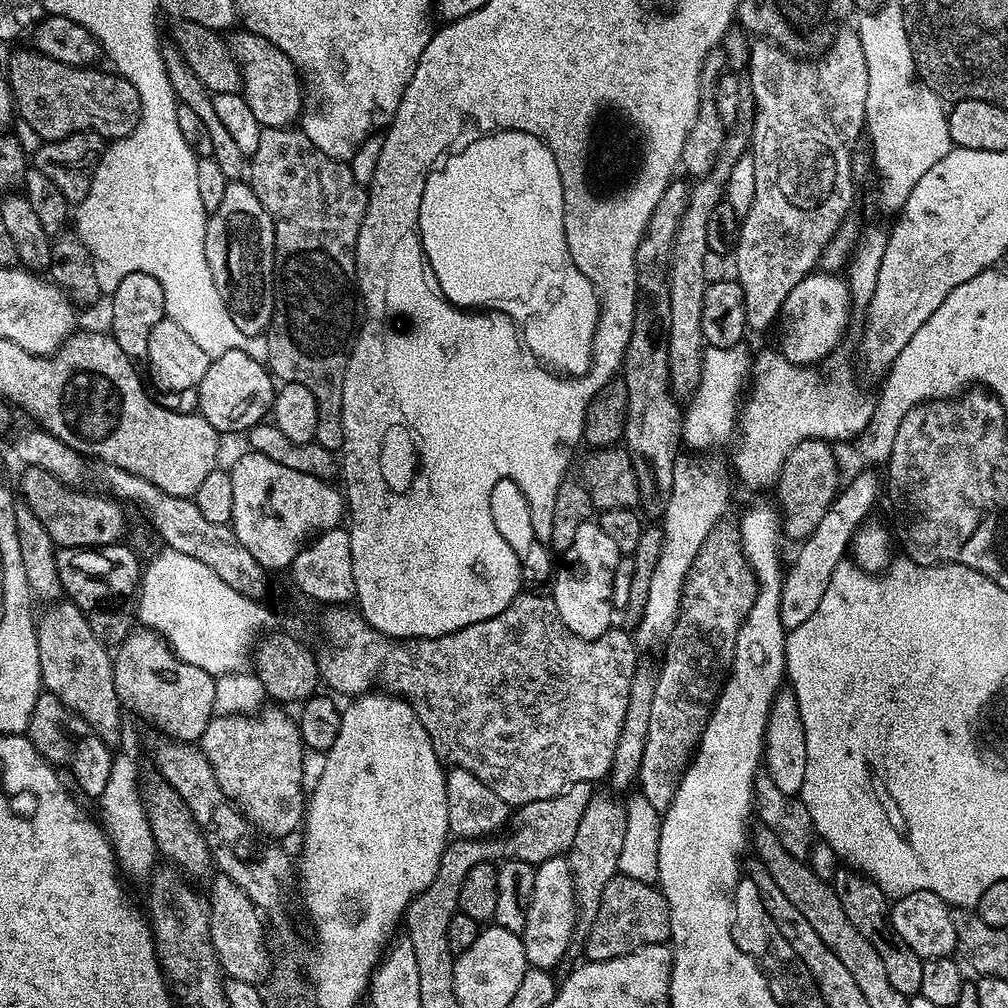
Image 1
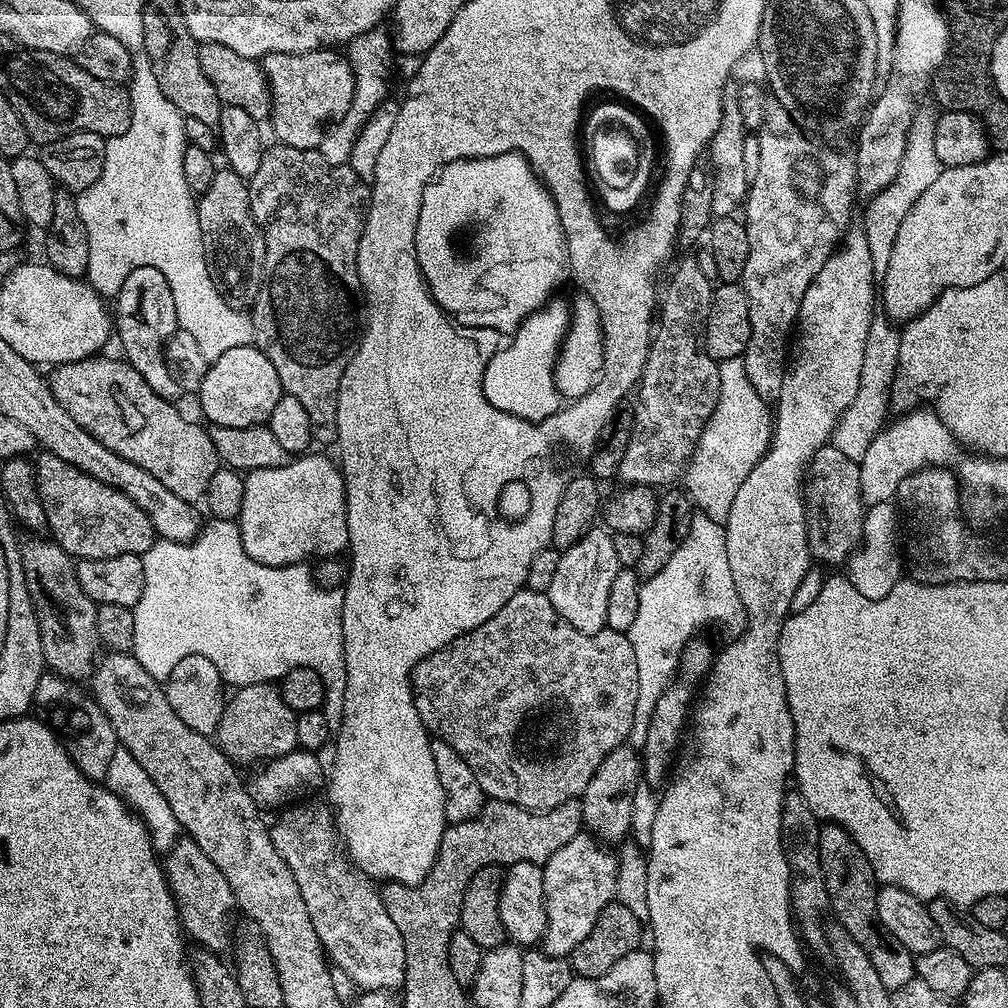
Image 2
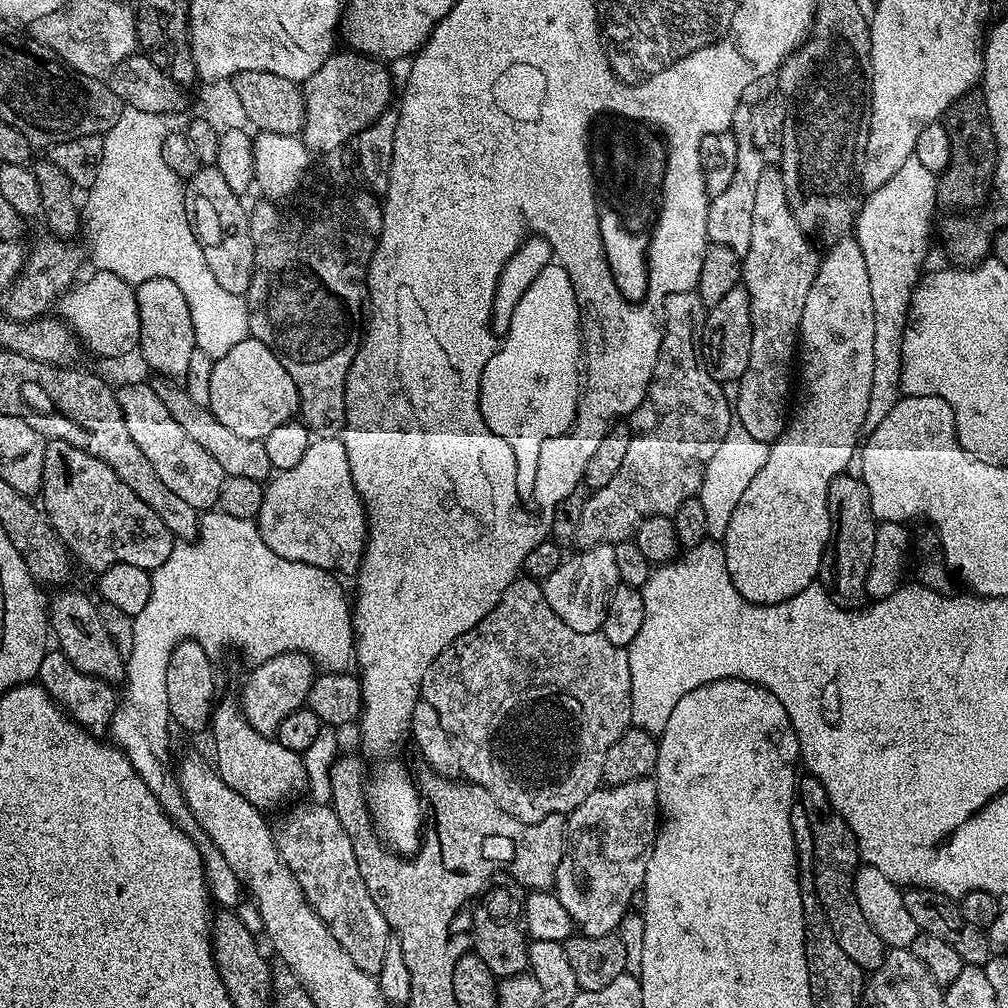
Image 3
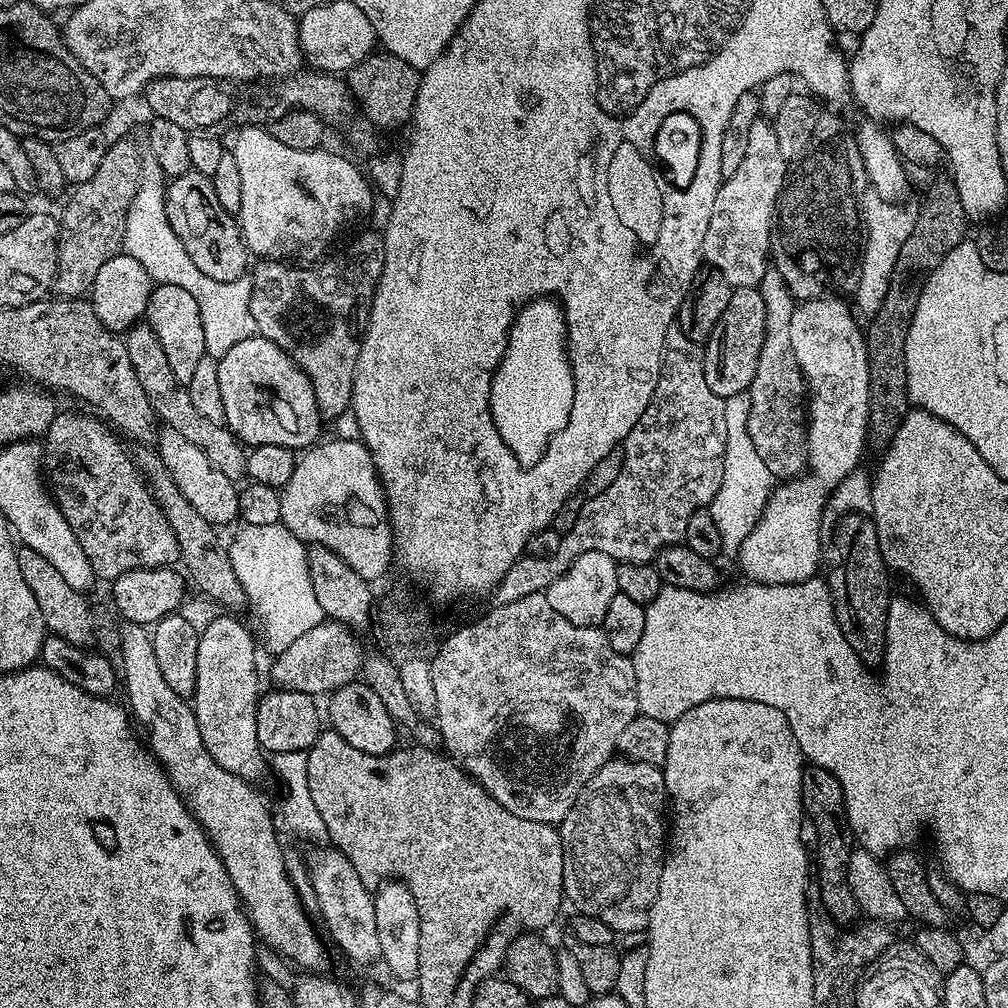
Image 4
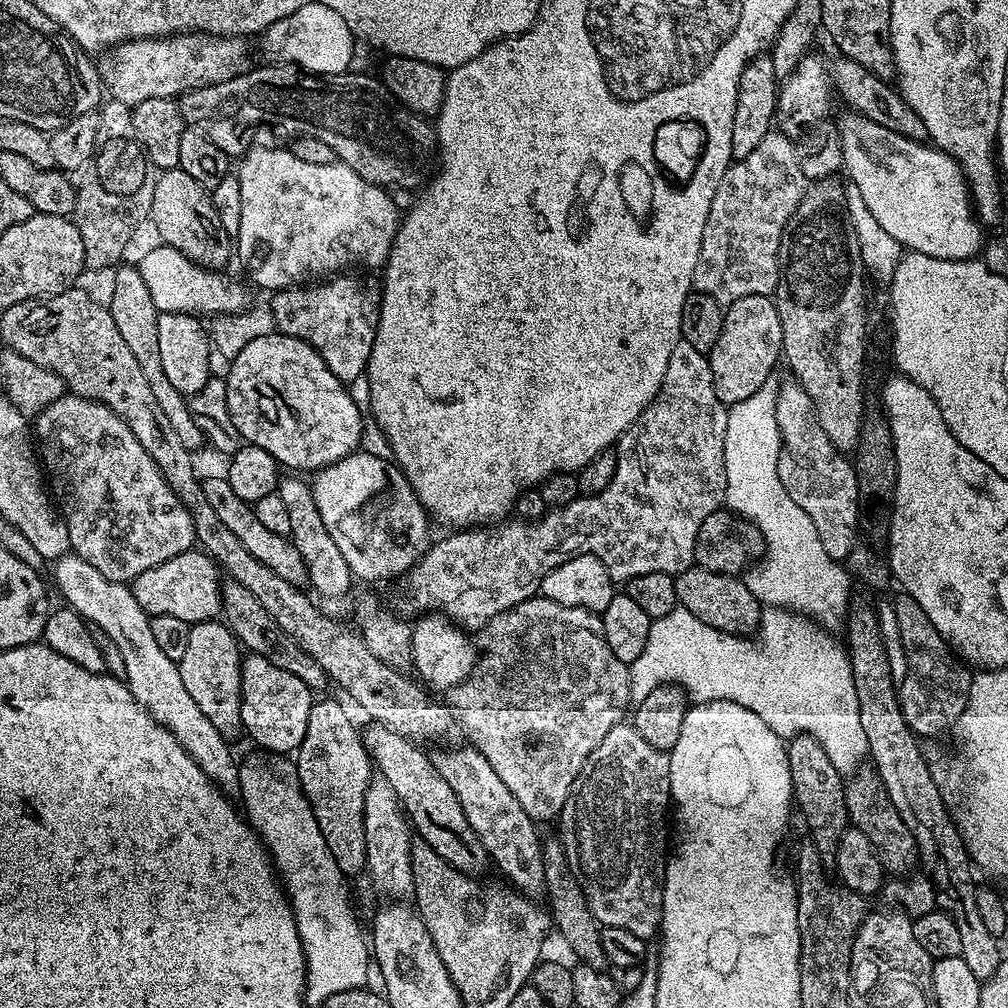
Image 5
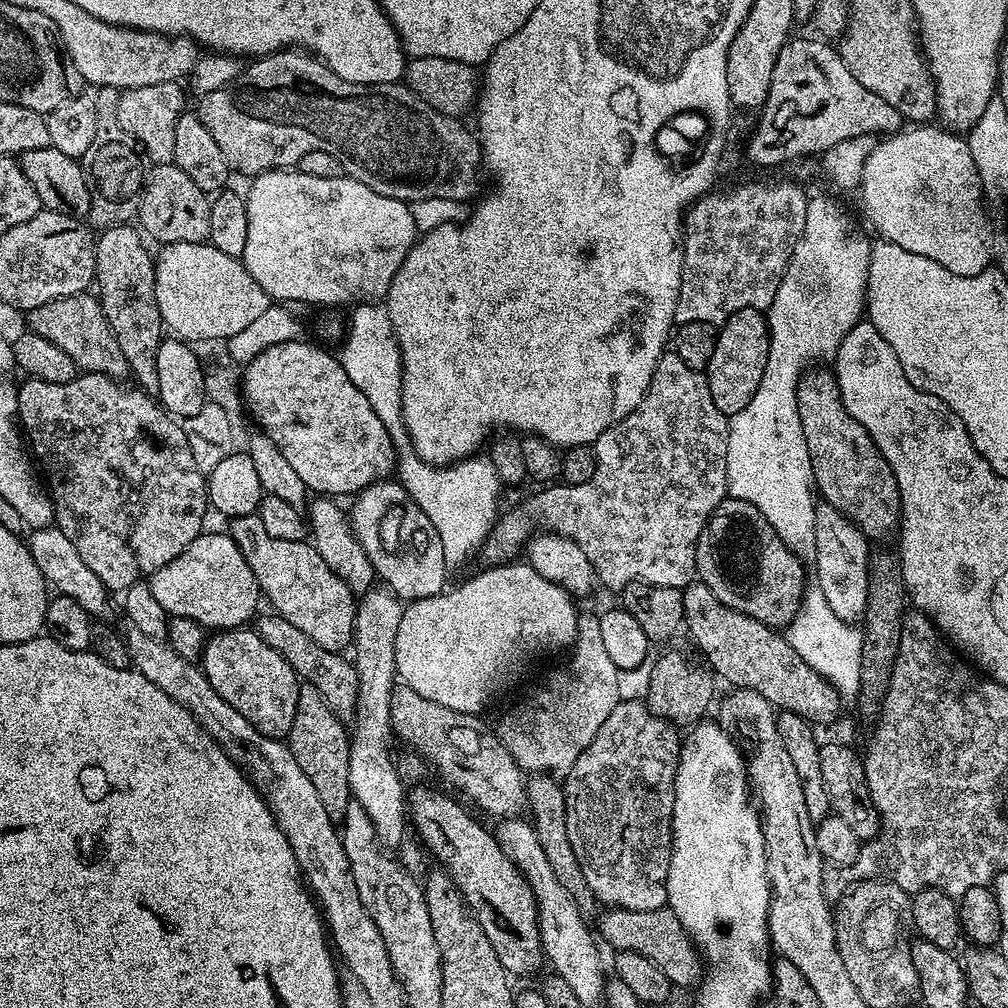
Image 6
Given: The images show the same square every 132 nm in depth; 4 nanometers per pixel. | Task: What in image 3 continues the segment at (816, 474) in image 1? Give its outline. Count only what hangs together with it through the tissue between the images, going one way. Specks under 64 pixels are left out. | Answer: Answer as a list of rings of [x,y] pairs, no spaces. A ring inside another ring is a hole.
[[[856,474],[836,476],[828,487],[828,512],[834,529],[830,546],[825,547],[820,563],[819,583],[841,608],[856,610],[865,603],[865,584],[874,558],[877,521],[872,515],[870,490]]]

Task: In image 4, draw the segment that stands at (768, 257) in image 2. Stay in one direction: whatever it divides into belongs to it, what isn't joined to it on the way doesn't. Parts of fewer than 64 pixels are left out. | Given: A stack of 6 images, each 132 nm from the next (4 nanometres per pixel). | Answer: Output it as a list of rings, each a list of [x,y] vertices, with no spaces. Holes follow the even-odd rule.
[[[769,270],[758,287],[762,302],[766,302],[766,334],[762,338],[762,354],[758,354],[758,371],[747,390],[750,398],[748,429],[750,442],[754,442],[758,458],[766,462],[766,470],[770,470],[772,477],[786,481],[801,475],[808,463],[806,385],[790,342],[790,318],[797,301],[792,299],[784,279],[775,270]]]

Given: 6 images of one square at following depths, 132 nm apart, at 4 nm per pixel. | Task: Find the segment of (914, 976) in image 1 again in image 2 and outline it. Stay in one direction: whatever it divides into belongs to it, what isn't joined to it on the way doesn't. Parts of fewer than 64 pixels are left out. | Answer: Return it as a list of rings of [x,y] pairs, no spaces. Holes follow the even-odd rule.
[[[828,822],[820,830],[818,854],[824,871],[828,907],[831,915],[836,915],[833,916],[835,923],[841,924],[846,934],[850,934],[850,938],[866,950],[870,966],[874,966],[882,986],[886,986],[891,993],[898,991],[915,977],[916,961],[913,952],[906,950],[906,946],[902,946],[902,942],[898,942],[898,938],[882,926],[882,918],[878,918],[878,881],[866,854],[862,854],[862,846],[858,846],[855,838],[841,824]]]

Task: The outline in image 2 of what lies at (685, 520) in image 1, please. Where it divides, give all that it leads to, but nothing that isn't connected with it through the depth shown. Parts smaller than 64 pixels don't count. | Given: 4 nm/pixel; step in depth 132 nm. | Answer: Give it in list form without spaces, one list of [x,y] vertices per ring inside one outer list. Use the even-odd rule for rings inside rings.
[[[699,514],[693,515],[686,538],[674,555],[658,570],[658,574],[647,577],[640,585],[638,594],[638,615],[634,617],[634,626],[626,635],[630,638],[630,646],[634,646],[634,658],[638,662],[638,702],[634,706],[633,729],[643,730],[648,727],[654,714],[654,706],[658,706],[658,698],[662,690],[676,679],[680,666],[680,655],[688,641],[693,639],[703,628],[711,624],[721,624],[731,634],[739,634],[746,627],[744,607],[736,593],[736,587],[732,584],[730,566],[724,558],[726,546],[726,534],[724,526],[714,522],[710,518]]]

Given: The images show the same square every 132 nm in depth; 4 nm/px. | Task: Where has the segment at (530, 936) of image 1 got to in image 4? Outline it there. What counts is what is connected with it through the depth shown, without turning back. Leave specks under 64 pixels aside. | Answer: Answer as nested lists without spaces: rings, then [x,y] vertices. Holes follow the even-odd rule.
[[[623,758],[607,760],[598,770],[598,774],[594,774],[590,778],[590,782],[586,782],[586,786],[578,794],[574,806],[570,806],[566,818],[560,821],[558,827],[562,838],[562,854],[564,855],[564,895],[570,901],[570,904],[572,900],[573,906],[576,907],[575,911],[606,922],[606,926],[610,926],[613,933],[616,934],[620,934],[620,932],[643,933],[647,929],[648,919],[654,906],[654,898],[658,894],[658,882],[666,855],[666,793],[663,771],[657,765],[647,764],[646,762],[634,762]]]

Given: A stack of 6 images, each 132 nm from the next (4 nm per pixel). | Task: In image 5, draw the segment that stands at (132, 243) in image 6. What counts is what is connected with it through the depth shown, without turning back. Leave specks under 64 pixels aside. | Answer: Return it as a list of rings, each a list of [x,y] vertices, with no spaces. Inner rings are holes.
[[[124,267],[115,269],[116,277],[112,280],[110,311],[114,318],[114,326],[118,326],[118,334],[126,338],[126,346],[130,346],[134,359],[138,361],[138,367],[141,368],[142,374],[146,374],[146,382],[150,382],[150,391],[153,392],[154,399],[158,401],[158,407],[166,413],[166,419],[176,431],[178,439],[182,441],[182,446],[186,446],[193,454],[199,453],[199,448],[205,447],[206,441],[202,430],[198,430],[198,422],[194,422],[190,414],[188,400],[182,394],[178,394],[178,390],[170,386],[166,374],[162,374],[162,357],[158,351],[158,318],[161,312],[154,306],[154,298],[150,298],[150,289],[147,288],[139,267]]]

